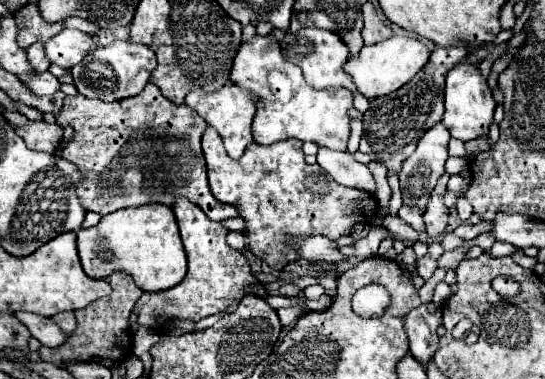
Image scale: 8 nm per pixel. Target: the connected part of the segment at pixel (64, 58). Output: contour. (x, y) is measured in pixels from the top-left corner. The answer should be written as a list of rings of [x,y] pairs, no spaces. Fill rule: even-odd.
[[[64,29],[54,39],[46,41],[46,55],[50,63],[56,63],[64,69],[72,69],[96,47],[96,41],[88,33],[82,33],[78,29]]]

